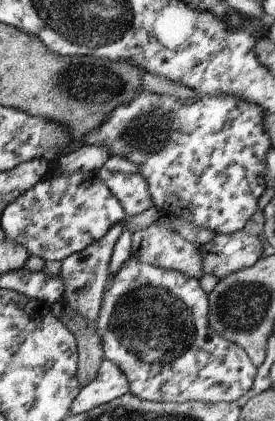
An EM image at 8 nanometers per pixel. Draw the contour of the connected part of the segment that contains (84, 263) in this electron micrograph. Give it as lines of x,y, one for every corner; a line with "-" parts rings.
128,218
122,223
115,225
114,228
97,243
92,243
89,247
86,247
84,251
74,253
68,258
61,260
60,278
65,288
62,298
66,299
66,302
76,310
76,312
84,316
88,323
98,317
101,300
105,293
105,286
109,280
111,254
118,237
123,233
122,227
126,224
126,220
128,220

